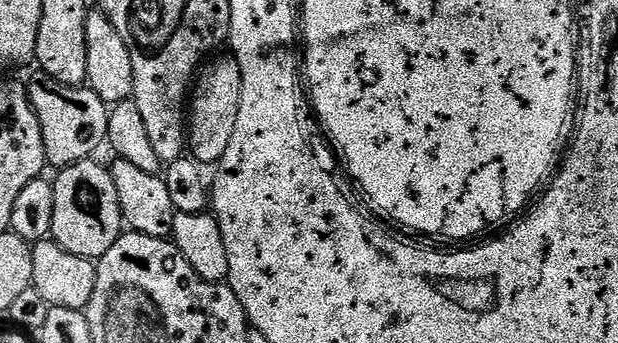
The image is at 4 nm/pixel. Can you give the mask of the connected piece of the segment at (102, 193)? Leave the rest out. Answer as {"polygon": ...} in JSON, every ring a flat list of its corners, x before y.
{"polygon":[[97,159,80,161,74,165,68,165,56,176,52,178,55,191,52,240,56,241,59,247,63,247,63,251,71,251,71,255,99,259,107,251,111,251,111,247,121,238,123,232,119,195,115,191,115,179,111,179,109,174,109,165,105,163,100,165]]}

